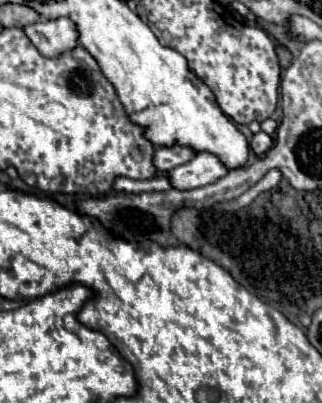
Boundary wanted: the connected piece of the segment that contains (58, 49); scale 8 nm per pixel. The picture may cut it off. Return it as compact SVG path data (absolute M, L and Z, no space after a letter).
M71 19L37 21L27 25L23 31L45 57L59 57L79 45L79 31Z

